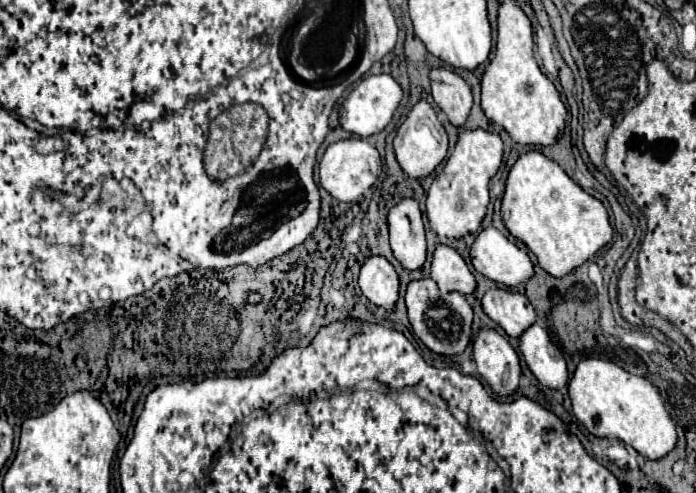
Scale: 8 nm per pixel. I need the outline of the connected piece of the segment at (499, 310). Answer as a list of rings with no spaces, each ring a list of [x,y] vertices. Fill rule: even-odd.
[[[507,289],[487,291],[481,303],[483,311],[513,339],[519,339],[537,321],[537,311],[529,299]]]

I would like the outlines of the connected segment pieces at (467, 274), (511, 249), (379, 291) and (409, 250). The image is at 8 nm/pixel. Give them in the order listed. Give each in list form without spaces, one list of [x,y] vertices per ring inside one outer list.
[[[439,245],[435,249],[435,257],[431,263],[431,279],[439,285],[443,293],[457,291],[461,295],[471,295],[477,289],[477,281],[463,257],[447,245]]]
[[[487,227],[479,233],[471,247],[471,263],[475,271],[505,287],[519,287],[535,275],[527,251],[519,249],[495,227]]]
[[[369,257],[361,267],[359,287],[377,307],[393,309],[399,299],[399,277],[393,265],[383,257]]]
[[[403,199],[387,215],[391,249],[395,259],[407,269],[417,271],[425,263],[425,229],[415,199]]]

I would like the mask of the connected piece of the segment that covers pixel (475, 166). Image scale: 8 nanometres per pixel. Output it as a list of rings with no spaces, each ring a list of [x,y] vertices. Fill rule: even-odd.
[[[483,129],[465,131],[459,135],[453,155],[447,159],[443,171],[435,177],[427,193],[427,219],[439,237],[461,239],[475,233],[487,215],[489,181],[503,163],[503,141],[495,133]]]

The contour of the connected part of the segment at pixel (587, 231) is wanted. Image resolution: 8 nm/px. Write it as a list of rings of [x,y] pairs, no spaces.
[[[539,151],[523,153],[511,167],[501,201],[501,217],[509,233],[525,243],[535,253],[539,265],[553,277],[569,275],[613,237],[603,203],[585,193],[555,161]]]

